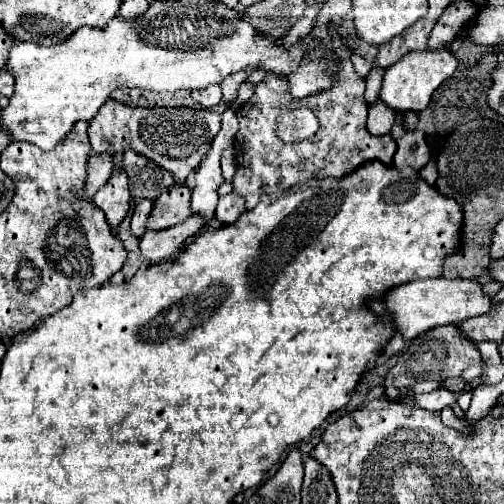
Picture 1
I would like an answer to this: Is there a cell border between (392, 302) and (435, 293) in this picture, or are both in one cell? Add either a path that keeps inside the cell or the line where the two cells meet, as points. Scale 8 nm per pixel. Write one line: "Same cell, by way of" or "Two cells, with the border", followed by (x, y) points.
Same cell, by way of (415, 303)

